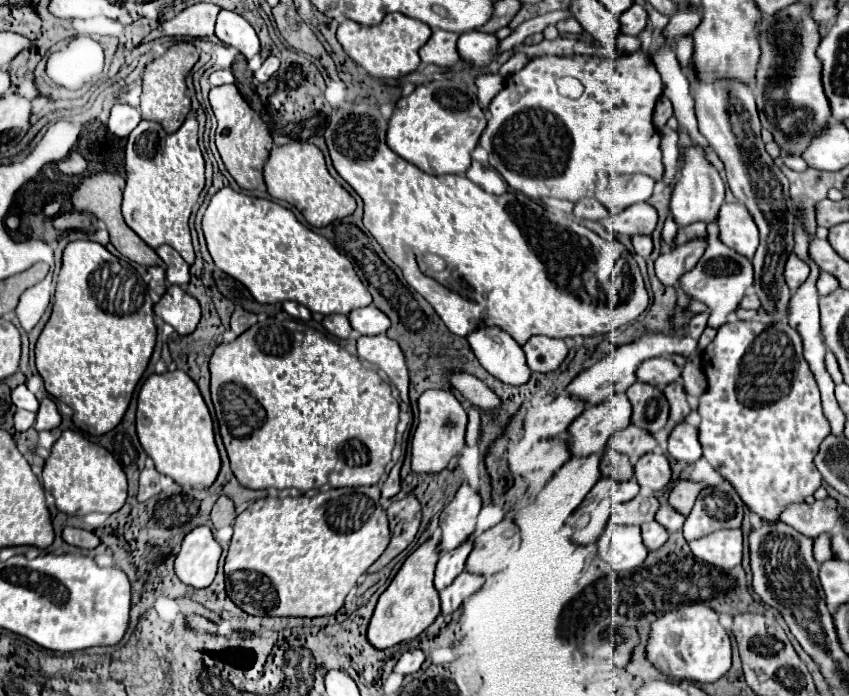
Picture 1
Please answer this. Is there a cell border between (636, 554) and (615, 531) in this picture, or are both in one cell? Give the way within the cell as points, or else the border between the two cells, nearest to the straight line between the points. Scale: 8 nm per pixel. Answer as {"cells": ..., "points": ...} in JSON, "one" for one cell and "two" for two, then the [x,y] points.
{"cells":"one","points":[[622,546]]}

